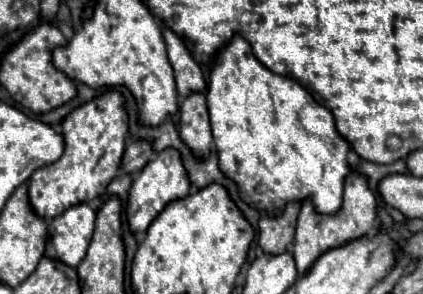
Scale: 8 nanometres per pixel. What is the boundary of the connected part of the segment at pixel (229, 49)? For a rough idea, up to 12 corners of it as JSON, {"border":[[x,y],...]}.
{"border":[[240,34],[206,98],[220,170],[266,214],[340,208],[332,112]]}

